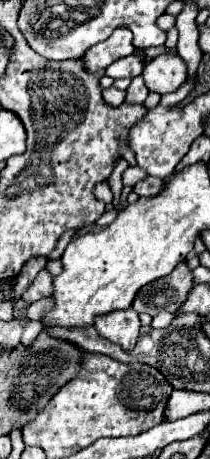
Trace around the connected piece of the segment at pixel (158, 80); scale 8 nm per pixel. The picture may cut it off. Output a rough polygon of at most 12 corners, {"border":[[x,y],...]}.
{"border":[[178,54],[146,62],[142,78],[150,92],[166,94],[186,82]]}

